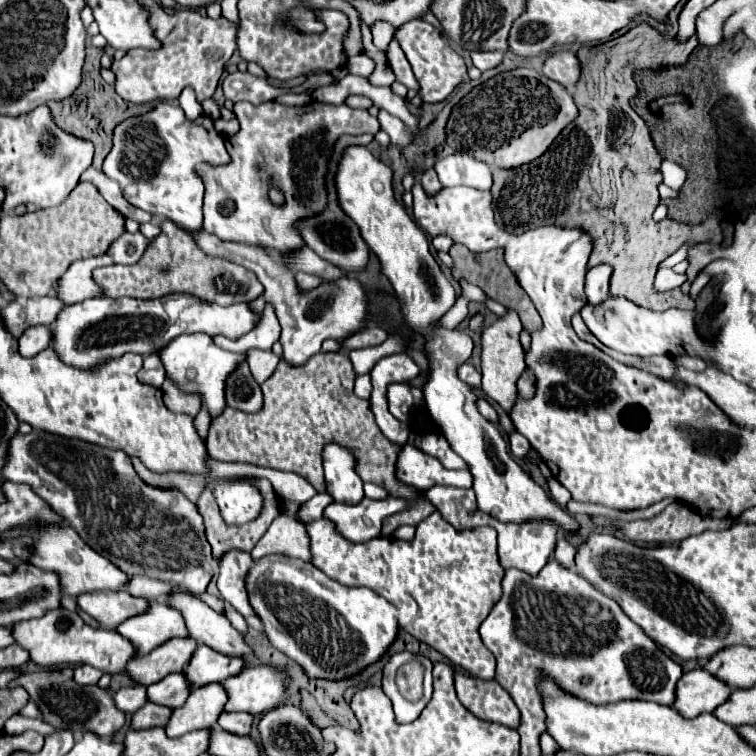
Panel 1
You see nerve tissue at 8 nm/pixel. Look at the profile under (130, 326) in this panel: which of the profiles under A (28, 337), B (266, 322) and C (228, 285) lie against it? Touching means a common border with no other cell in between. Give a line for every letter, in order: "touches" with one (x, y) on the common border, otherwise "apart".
A: touches (51, 336)
B: touches (241, 335)
C: touches (173, 293)

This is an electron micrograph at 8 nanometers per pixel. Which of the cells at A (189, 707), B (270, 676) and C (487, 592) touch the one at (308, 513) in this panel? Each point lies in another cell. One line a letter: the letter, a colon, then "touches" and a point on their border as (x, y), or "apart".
A: apart
B: apart
C: touches (314, 521)

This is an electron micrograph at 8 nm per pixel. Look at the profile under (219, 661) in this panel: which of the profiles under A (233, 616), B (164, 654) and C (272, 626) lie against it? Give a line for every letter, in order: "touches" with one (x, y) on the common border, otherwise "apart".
A: apart
B: touches (190, 658)
C: apart

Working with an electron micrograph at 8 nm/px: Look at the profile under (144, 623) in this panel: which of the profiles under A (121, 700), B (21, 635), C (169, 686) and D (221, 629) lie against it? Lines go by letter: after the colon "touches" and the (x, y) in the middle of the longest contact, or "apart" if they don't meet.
A: apart
B: touches (127, 639)
C: apart
D: touches (182, 616)

